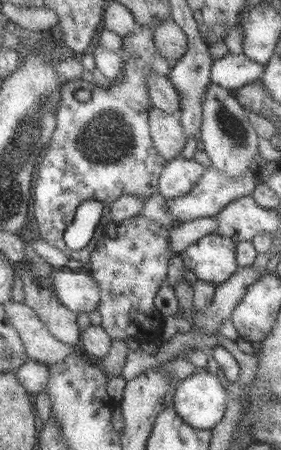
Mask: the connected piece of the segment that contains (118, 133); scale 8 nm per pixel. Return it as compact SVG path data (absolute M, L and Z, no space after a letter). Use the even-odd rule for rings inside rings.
M142 27L140 31L124 37L125 55L124 73L118 83L111 83L109 87L101 88L98 85L91 85L91 98L88 101L80 102L74 94L74 84L72 81L62 83L62 93L64 100L60 105L59 123L56 127L55 135L48 147L48 152L41 159L38 166L36 184L33 188L33 214L39 227L40 236L47 239L54 246L61 248L69 258L79 260L84 264L84 270L91 270L92 254L102 238L103 232L113 227L112 206L120 196L136 194L150 198L160 190L161 176L167 167L169 160L160 154L156 148L155 141L151 134L151 108L153 106L148 89L148 74L164 74L170 76L172 72L171 60L160 53L160 49L155 41L154 27ZM86 200L100 200L104 202L104 218L98 226L98 231L94 234L92 242L82 250L72 250L67 246L65 239L66 229L74 222L78 206Z

